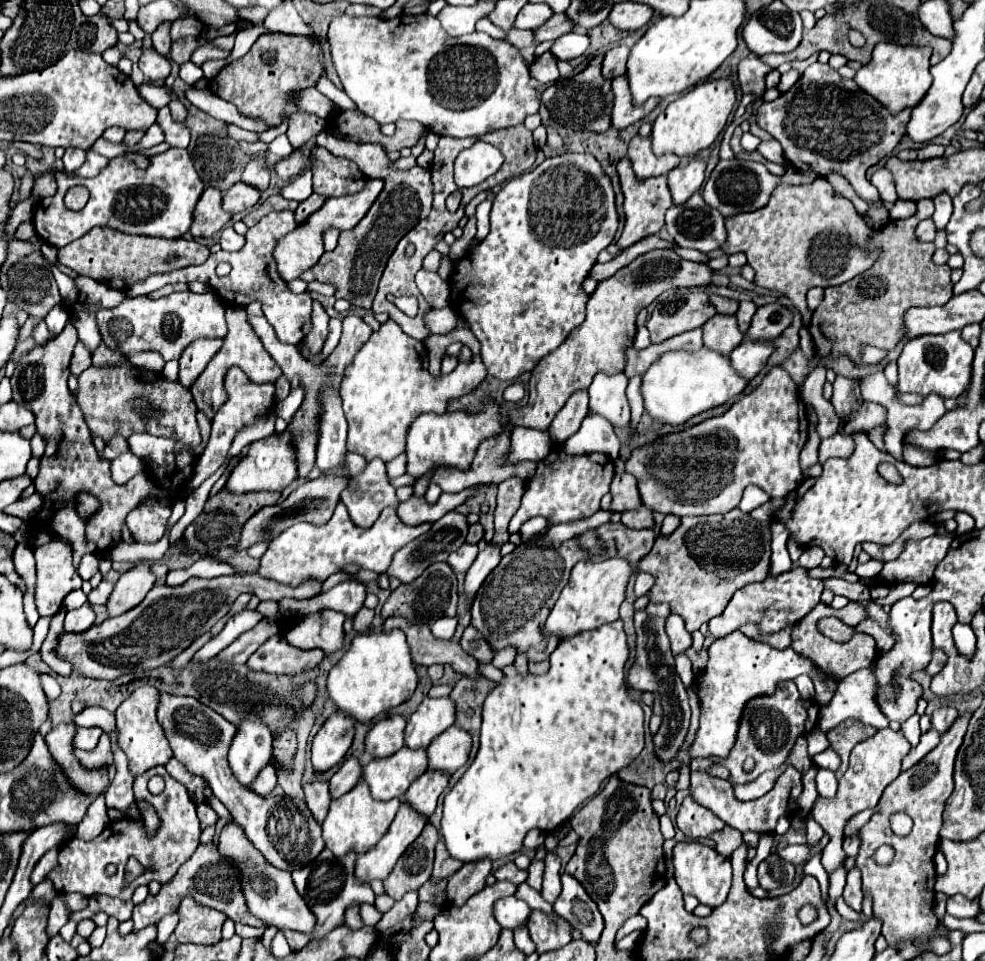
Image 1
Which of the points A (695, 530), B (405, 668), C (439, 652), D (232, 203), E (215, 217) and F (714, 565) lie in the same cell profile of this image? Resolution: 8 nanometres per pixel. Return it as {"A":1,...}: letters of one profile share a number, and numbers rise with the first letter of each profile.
{"A":1,"B":2,"C":3,"D":4,"E":5,"F":1}

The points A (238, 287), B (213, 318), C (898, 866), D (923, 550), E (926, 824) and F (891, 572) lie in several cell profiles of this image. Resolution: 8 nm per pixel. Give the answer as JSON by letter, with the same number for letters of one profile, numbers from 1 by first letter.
{"A":1,"B":2,"C":3,"D":4,"E":3,"F":4}

